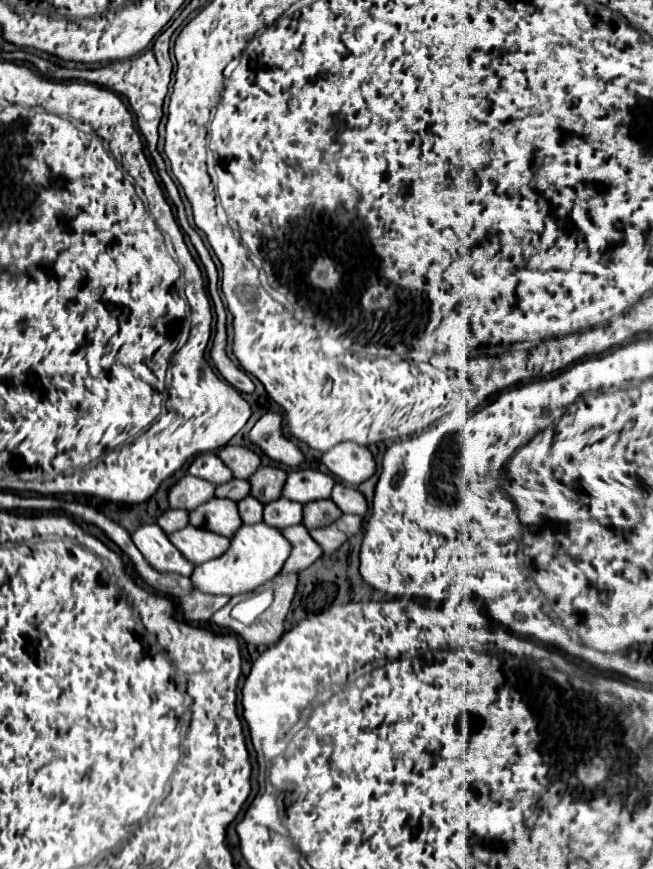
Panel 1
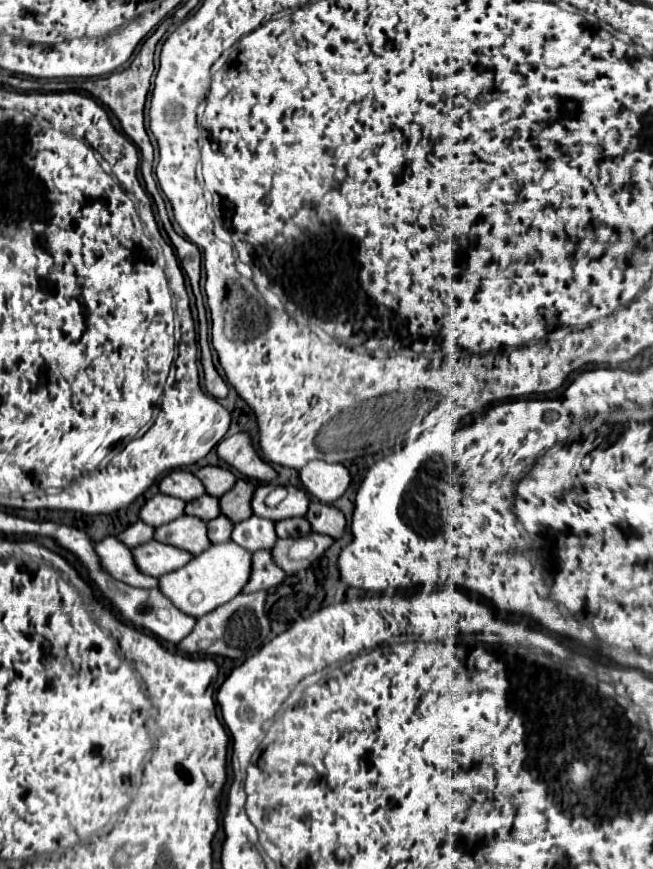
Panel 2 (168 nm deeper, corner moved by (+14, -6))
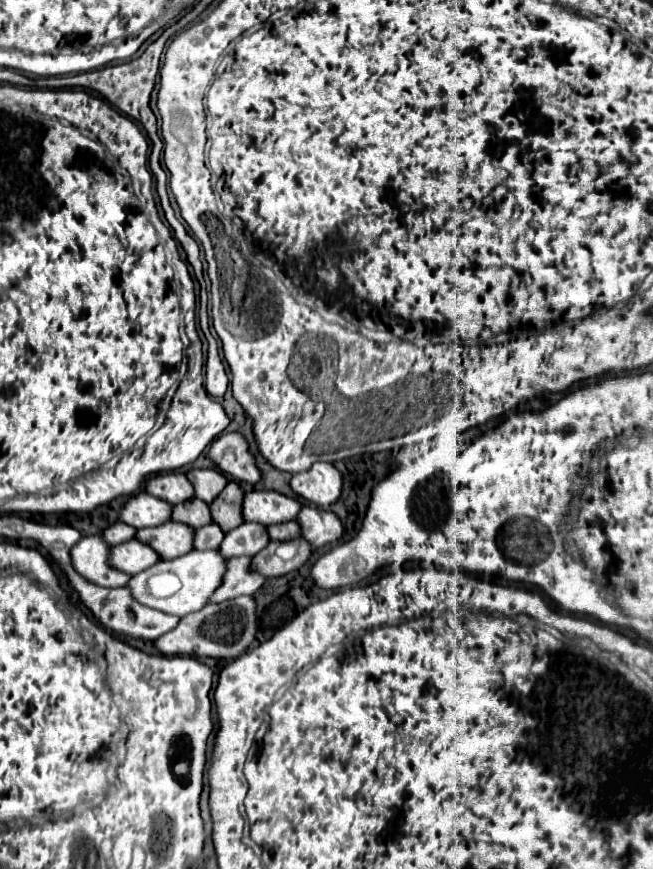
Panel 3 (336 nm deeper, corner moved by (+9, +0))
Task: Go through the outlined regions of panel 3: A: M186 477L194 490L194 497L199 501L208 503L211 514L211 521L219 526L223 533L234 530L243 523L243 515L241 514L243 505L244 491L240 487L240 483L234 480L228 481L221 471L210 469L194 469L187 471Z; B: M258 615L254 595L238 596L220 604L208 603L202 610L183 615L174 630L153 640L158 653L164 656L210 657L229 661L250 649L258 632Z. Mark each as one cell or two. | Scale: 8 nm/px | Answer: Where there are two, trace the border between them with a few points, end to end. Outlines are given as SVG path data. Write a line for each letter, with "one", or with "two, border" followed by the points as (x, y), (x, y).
A: two, border (228, 481), (218, 493), (210, 505)
B: one

